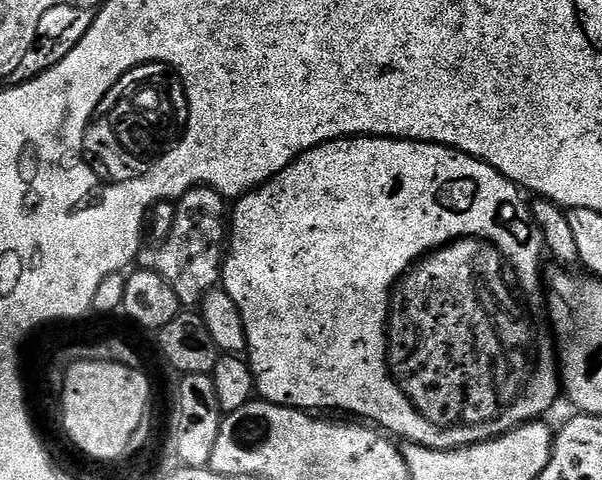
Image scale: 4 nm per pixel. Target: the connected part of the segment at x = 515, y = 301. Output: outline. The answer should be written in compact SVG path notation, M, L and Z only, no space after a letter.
M350 136L344 140L328 140L326 144L315 146L297 160L292 160L278 176L271 177L267 183L260 184L252 192L245 193L234 203L237 205L234 208L232 205L231 208L231 219L227 224L227 251L224 253L221 265L220 287L224 288L227 294L231 294L231 302L239 306L239 314L243 318L243 326L247 334L247 359L249 368L253 371L256 395L269 404L282 404L284 408L302 410L338 408L341 412L354 412L357 415L354 417L372 422L378 429L394 437L402 436L400 438L402 441L435 450L466 448L469 444L478 444L495 438L495 420L499 420L507 412L513 412L515 404L521 400L529 382L533 382L533 376L541 366L541 350L535 350L532 344L537 340L537 303L541 300L541 288L543 292L543 272L541 276L543 241L537 223L533 221L530 205L527 200L525 204L524 198L526 199L522 189L511 183L501 172L496 172L491 165L477 160L474 156L458 152L456 148L444 148L442 144L424 144L421 140L390 140L387 136Z

